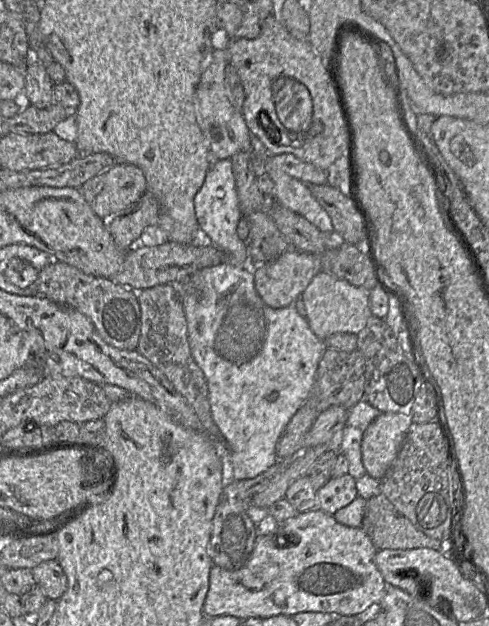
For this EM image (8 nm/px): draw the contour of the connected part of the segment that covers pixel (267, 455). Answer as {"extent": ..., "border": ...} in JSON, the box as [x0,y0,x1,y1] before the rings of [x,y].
{"extent":[179,158,327,478],"border":[[[230,158],[217,160],[208,170],[202,187],[195,195],[194,210],[203,238],[218,248],[226,261],[203,268],[179,284],[190,350],[205,374],[211,415],[229,450],[229,478],[254,478],[278,461],[277,441],[292,416],[311,395],[316,372],[327,347],[311,330],[306,317],[298,313],[295,303],[272,308],[259,296],[246,244],[237,234],[242,213]]]}

